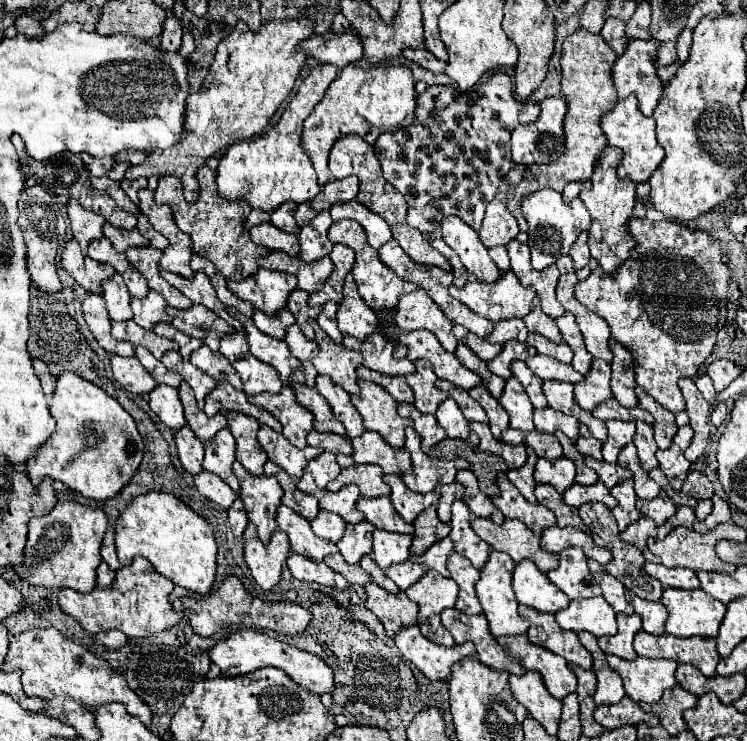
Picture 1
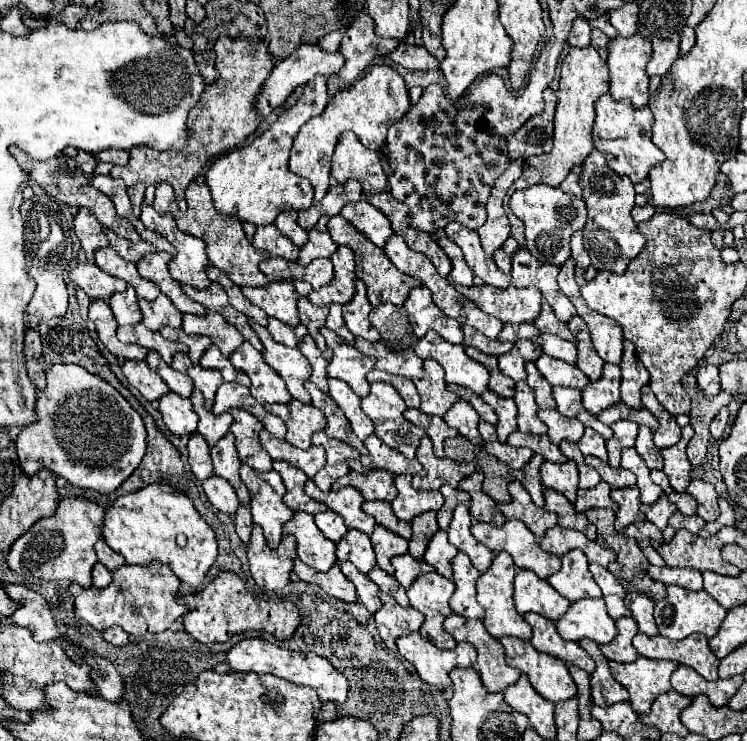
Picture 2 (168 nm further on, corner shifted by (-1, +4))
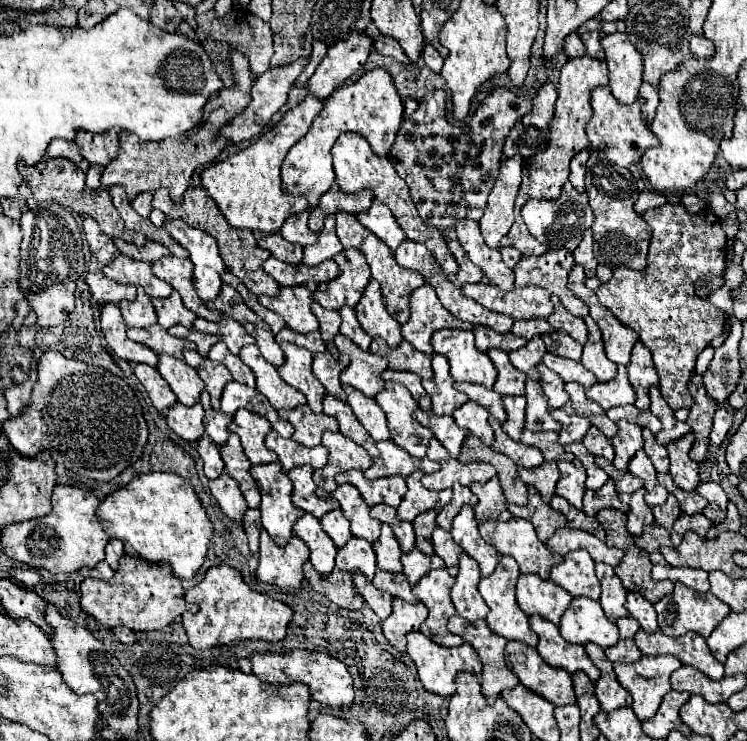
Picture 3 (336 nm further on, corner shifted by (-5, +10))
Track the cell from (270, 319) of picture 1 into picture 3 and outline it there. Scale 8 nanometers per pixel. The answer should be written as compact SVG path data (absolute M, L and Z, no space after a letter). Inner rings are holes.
M287 326L281 328L281 332L275 336L277 342L281 340L287 340L287 342L293 342L297 346L303 346L311 352L325 352L325 344L319 336L319 332L307 332L307 334L299 334L299 332L291 332Z

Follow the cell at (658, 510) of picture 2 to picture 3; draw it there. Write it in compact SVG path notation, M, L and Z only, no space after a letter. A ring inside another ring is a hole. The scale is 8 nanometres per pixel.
M669 494L667 502L661 504L661 506L653 506L653 516L655 516L655 522L661 524L665 530L671 530L673 528L673 522L675 518L681 514L681 508L677 504L677 498L673 494Z

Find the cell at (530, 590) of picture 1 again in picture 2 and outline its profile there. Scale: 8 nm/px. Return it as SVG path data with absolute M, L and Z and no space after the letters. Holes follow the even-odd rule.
M519 570L515 576L515 610L519 614L535 612L557 622L569 608L569 600L557 594L547 580L537 580L531 570Z

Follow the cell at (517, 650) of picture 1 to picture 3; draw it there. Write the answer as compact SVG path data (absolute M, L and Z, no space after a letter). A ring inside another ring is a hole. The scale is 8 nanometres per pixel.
M509 640L505 646L505 660L509 668L519 676L519 682L535 694L547 698L555 706L575 702L571 674L561 672L561 668L553 668L551 664L545 664L545 660L537 656L537 650L533 646Z

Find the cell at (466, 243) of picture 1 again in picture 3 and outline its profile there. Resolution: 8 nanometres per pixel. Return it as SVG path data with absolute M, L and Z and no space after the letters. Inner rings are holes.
M465 218L455 224L455 230L457 230L457 240L461 242L467 258L485 272L489 282L499 286L501 290L513 290L515 288L513 286L515 284L513 270L503 264L499 250L489 248L485 244L479 224L475 220Z

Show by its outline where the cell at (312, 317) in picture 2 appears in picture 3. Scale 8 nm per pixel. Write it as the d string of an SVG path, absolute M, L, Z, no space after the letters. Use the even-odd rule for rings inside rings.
M313 302L311 308L313 308L313 314L315 314L317 320L319 320L321 338L325 340L325 344L333 344L333 336L339 332L339 326L341 326L341 316L339 316L339 312L337 312L337 310L323 308L323 306L319 306L317 302Z

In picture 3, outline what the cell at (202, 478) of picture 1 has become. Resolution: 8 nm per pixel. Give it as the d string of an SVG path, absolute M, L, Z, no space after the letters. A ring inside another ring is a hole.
M221 474L219 478L209 482L209 488L211 488L213 498L219 502L223 514L227 514L231 520L241 522L241 518L247 510L247 502L239 490L239 484L231 476Z

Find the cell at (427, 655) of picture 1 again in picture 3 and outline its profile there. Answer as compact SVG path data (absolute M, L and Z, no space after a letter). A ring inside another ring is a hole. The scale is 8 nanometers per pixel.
M417 630L417 632L409 632L407 636L407 654L415 662L417 674L423 686L429 692L435 692L441 696L451 696L455 692L455 674L459 670L481 674L481 660L475 654L475 648L471 644L461 644L457 648L441 648L439 644L433 644L427 636L423 636L423 632Z

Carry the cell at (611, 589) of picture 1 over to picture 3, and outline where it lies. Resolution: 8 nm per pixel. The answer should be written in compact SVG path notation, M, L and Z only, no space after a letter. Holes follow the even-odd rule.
M597 562L595 564L597 570L597 578L601 580L601 608L605 610L607 618L611 622L615 622L621 616L627 616L627 608L625 608L625 598L627 598L627 590L621 584L621 578L615 576L615 570L607 564Z

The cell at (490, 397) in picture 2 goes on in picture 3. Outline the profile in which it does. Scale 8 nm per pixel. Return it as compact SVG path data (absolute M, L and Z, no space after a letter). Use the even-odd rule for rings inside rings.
M503 396L503 406L507 410L507 420L503 422L503 430L513 440L519 440L525 428L525 398L523 396Z

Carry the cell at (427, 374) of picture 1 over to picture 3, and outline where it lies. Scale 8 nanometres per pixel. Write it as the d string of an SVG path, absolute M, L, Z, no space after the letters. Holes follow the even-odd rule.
M433 354L433 378L423 380L423 388L431 396L433 414L451 414L455 408L465 404L469 398L453 388L449 374L449 362L441 354Z

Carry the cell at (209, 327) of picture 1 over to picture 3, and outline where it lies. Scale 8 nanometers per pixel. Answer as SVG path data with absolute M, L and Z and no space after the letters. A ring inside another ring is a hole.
M223 316L223 320L219 320L219 322L209 322L205 318L197 318L193 322L193 328L199 332L205 332L205 334L219 334L231 354L239 354L239 350L245 344L253 342L253 336L247 334L247 330L229 316Z

